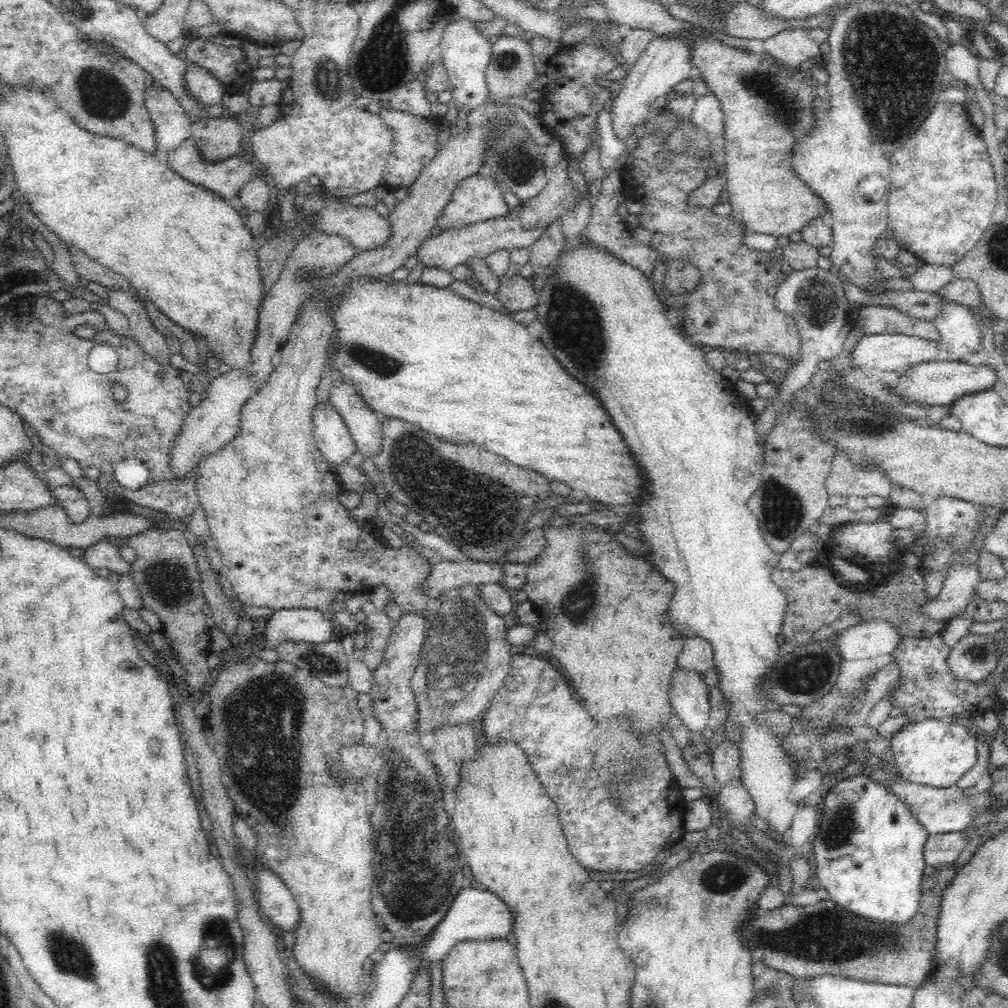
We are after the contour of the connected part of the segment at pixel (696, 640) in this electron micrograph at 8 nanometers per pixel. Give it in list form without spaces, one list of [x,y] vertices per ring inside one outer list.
[[[686,637],[682,652],[676,660],[676,669],[694,671],[704,678],[707,670],[713,666],[712,647],[700,637]]]

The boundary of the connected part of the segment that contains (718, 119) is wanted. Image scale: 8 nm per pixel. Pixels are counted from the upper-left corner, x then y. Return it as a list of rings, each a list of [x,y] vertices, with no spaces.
[[[707,92],[696,97],[694,110],[691,114],[692,123],[700,129],[707,130],[712,140],[720,138],[725,133],[723,111],[716,95]]]

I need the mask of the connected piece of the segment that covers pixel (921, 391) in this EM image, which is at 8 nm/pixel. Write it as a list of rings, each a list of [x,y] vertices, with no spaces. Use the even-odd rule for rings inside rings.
[[[924,361],[906,370],[898,382],[898,394],[923,402],[928,406],[950,406],[956,399],[962,395],[982,392],[983,390],[992,390],[997,381],[995,370],[983,363],[981,365],[972,365],[964,361]]]

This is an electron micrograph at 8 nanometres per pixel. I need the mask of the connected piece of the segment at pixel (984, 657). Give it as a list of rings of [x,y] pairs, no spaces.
[[[992,634],[964,635],[949,650],[948,669],[956,680],[978,682],[998,664],[996,645]]]

